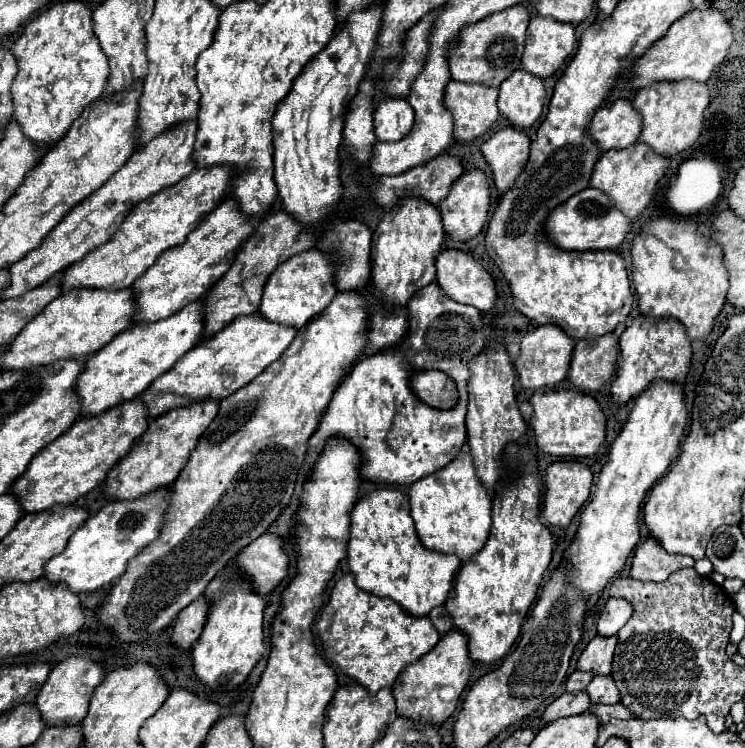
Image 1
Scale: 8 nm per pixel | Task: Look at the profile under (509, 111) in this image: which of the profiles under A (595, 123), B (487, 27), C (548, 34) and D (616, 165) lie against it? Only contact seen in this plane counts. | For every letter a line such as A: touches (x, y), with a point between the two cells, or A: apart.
A: apart
B: touches (508, 77)
C: touches (532, 74)
D: apart

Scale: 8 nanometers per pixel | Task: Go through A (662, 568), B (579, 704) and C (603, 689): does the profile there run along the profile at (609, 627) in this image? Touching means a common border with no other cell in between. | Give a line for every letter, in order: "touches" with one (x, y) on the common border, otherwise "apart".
A: apart
B: apart
C: apart

